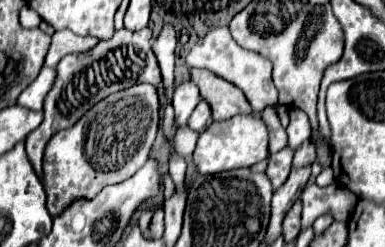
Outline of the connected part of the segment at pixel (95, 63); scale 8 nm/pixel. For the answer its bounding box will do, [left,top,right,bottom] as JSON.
[25,28,161,180]

